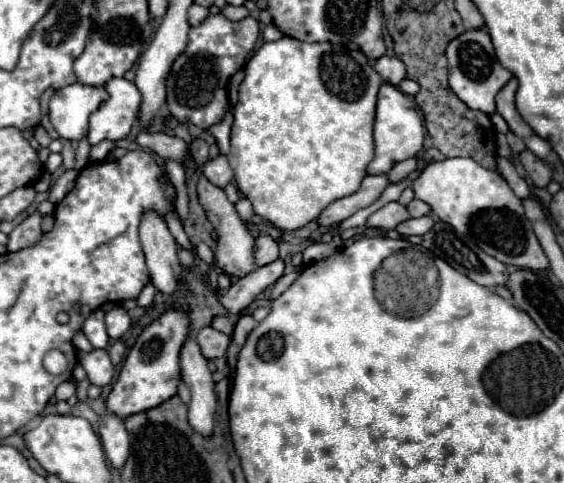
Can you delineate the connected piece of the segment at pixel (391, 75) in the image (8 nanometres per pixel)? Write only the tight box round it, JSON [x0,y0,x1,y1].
[374,57,406,85]

